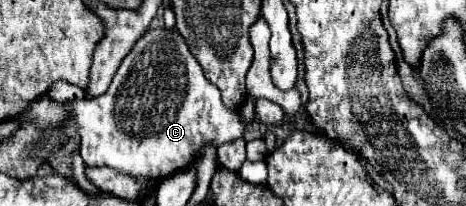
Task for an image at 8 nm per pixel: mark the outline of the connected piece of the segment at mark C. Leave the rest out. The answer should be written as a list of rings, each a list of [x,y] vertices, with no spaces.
[[[165,28],[147,30],[147,34],[135,42],[103,96],[73,102],[55,102],[49,96],[41,96],[37,102],[29,104],[29,110],[23,114],[23,118],[31,118],[37,126],[55,126],[59,122],[71,120],[77,124],[81,136],[81,158],[87,166],[109,166],[129,176],[143,176],[153,180],[161,180],[175,172],[187,170],[191,164],[195,164],[203,146],[221,146],[225,142],[233,142],[235,138],[241,138],[245,130],[239,120],[239,112],[225,108],[219,88],[205,78],[181,34],[177,34],[177,30]]]

